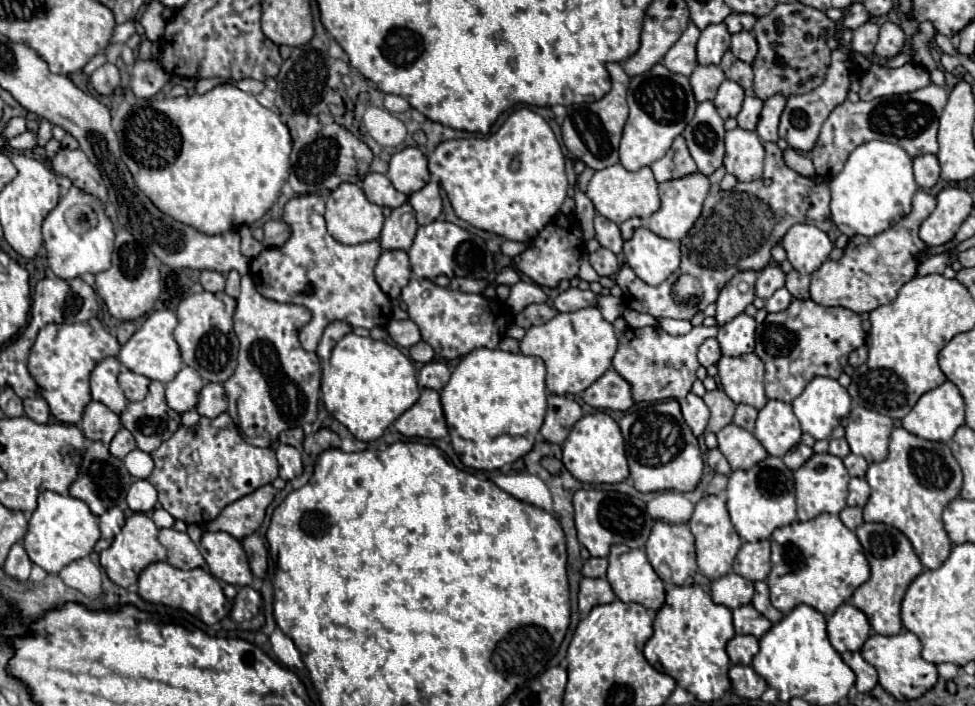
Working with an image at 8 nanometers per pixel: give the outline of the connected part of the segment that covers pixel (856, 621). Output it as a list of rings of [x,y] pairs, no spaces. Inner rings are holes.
[[[845,602],[837,608],[837,612],[827,620],[827,634],[831,640],[831,646],[843,654],[843,652],[855,652],[861,650],[863,642],[869,638],[871,626],[867,616],[855,608],[851,602]]]

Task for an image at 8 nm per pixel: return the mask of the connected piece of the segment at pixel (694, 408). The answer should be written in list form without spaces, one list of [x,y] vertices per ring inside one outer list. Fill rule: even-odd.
[[[689,392],[685,396],[685,400],[681,402],[681,410],[683,410],[683,418],[691,426],[693,434],[701,436],[709,422],[709,408],[705,406],[705,402],[699,396],[695,396],[693,392]]]

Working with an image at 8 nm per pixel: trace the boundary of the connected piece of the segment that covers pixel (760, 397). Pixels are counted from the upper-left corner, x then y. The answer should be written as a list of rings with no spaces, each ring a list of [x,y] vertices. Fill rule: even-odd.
[[[743,354],[743,356],[737,356],[737,358],[721,356],[721,360],[717,362],[717,368],[719,368],[721,386],[735,404],[751,404],[757,410],[767,404],[767,396],[763,392],[763,374],[765,374],[765,370],[761,366],[761,360],[755,354]]]

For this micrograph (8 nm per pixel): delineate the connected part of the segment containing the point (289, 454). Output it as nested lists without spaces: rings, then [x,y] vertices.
[[[281,444],[277,448],[277,460],[279,460],[279,478],[283,478],[285,482],[303,474],[301,454],[293,446]]]

